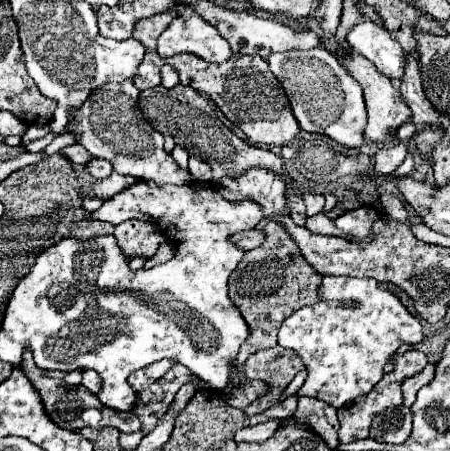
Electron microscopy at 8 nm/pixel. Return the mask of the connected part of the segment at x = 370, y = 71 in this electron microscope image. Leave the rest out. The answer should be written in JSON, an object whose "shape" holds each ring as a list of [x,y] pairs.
{"shape":[[[350,51],[350,55],[346,55],[342,59],[342,65],[346,67],[346,71],[362,85],[364,89],[364,101],[366,101],[366,109],[368,109],[368,121],[366,121],[366,129],[364,135],[378,145],[392,145],[396,141],[396,137],[392,135],[392,129],[398,129],[400,125],[404,125],[406,121],[410,121],[410,109],[406,109],[406,103],[400,97],[400,91],[392,85],[392,81],[388,77],[384,77],[382,73],[378,73],[378,69],[366,61],[362,55]]]}

